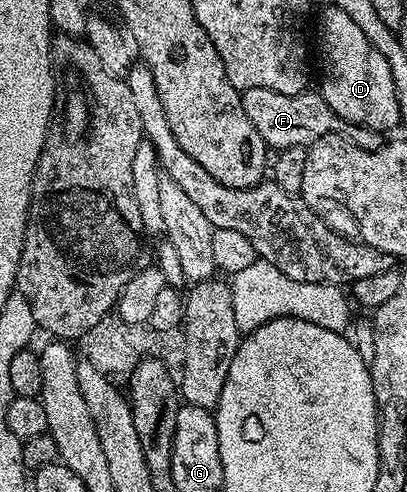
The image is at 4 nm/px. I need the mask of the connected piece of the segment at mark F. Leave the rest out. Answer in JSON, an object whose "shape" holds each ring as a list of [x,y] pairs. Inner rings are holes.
{"shape":[[[246,88],[241,91],[240,97],[242,110],[246,110],[246,118],[254,122],[254,130],[262,134],[264,143],[270,148],[311,146],[318,137],[326,134],[344,136],[350,142],[354,142],[354,146],[362,146],[362,150],[378,150],[386,143],[385,133],[338,118],[338,114],[330,110],[328,103],[316,90],[305,90],[293,96],[287,96],[265,88]]]}

